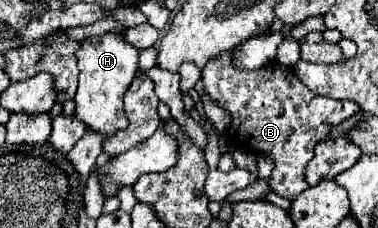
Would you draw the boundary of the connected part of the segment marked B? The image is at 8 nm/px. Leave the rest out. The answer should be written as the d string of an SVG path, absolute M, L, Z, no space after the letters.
M231 51L219 53L201 71L207 95L231 111L231 135L235 143L249 153L265 153L275 159L275 171L269 177L273 191L285 199L297 197L309 185L305 181L305 165L313 157L313 147L327 137L329 129L343 123L359 111L355 101L337 101L313 95L309 87L285 65L269 61L259 69L239 69L233 65Z

